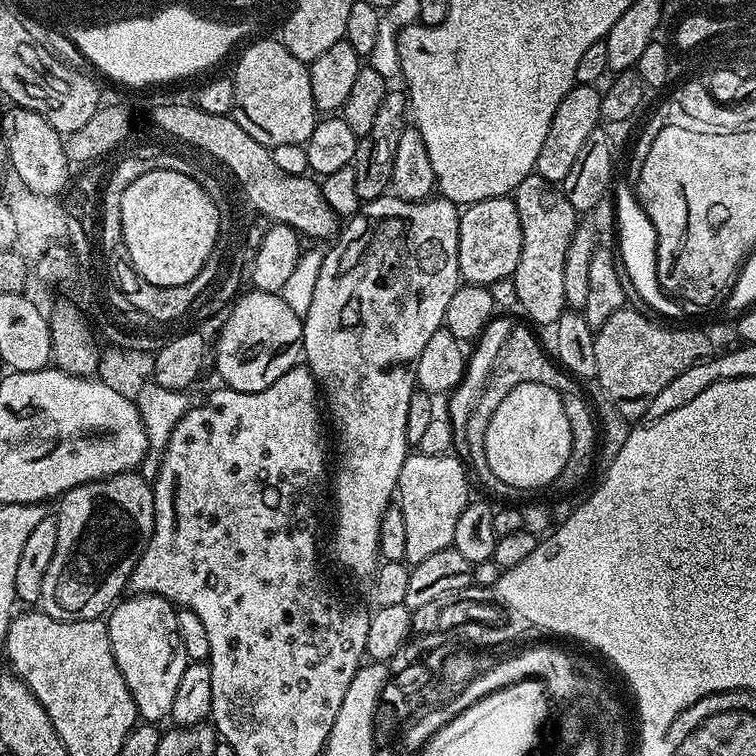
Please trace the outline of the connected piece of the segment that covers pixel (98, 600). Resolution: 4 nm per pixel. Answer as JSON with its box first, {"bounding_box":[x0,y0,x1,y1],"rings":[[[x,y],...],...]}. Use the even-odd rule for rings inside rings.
{"bounding_box":[39,470,154,620],"rings":[[[133,470],[107,476],[104,480],[91,480],[59,497],[60,512],[55,513],[58,542],[54,545],[50,567],[42,576],[39,611],[59,620],[98,620],[121,599],[124,588],[129,587],[134,566],[138,566],[138,558],[142,558],[154,530],[152,484],[144,481],[140,474]]]}

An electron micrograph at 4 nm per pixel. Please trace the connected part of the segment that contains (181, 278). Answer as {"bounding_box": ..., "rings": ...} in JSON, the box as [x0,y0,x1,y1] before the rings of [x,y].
{"bounding_box":[122,168,220,286],"rings":[[[153,168],[122,194],[122,248],[144,282],[182,286],[202,270],[214,249],[220,210],[200,181],[172,169]]]}

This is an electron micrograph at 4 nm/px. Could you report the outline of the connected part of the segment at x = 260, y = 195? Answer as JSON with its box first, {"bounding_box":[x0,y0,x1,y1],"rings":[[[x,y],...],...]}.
{"bounding_box":[234,171,340,239],"rings":[[[282,171],[286,180],[268,180],[270,174],[250,174],[250,178],[237,176],[234,178],[239,189],[242,189],[243,197],[249,206],[263,214],[267,221],[277,224],[285,224],[289,228],[304,237],[331,239],[339,229],[340,218],[336,211],[326,202],[323,187],[309,175],[288,175]]]}

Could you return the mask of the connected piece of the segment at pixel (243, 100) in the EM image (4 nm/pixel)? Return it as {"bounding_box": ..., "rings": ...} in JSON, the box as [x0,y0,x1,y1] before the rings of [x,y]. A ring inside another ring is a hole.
{"bounding_box":[231,39,318,146],"rings":[[[279,39],[258,40],[240,56],[236,72],[231,73],[234,86],[234,102],[231,117],[254,140],[267,146],[308,143],[318,119],[314,94],[310,94],[308,64],[294,58]]]}

